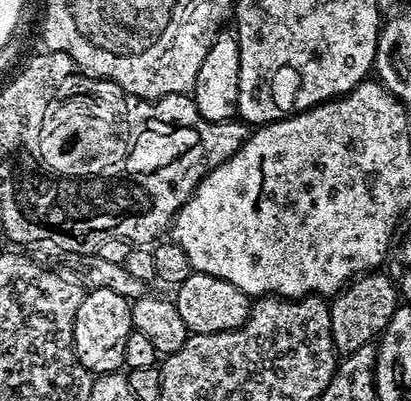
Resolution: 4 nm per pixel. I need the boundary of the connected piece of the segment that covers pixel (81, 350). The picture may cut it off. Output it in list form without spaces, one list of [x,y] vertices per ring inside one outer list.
[[[110,289],[87,291],[81,301],[81,309],[77,309],[73,329],[75,352],[83,368],[95,377],[118,372],[123,367],[125,337],[129,337],[132,329],[131,303],[121,297],[121,293],[113,293]]]

